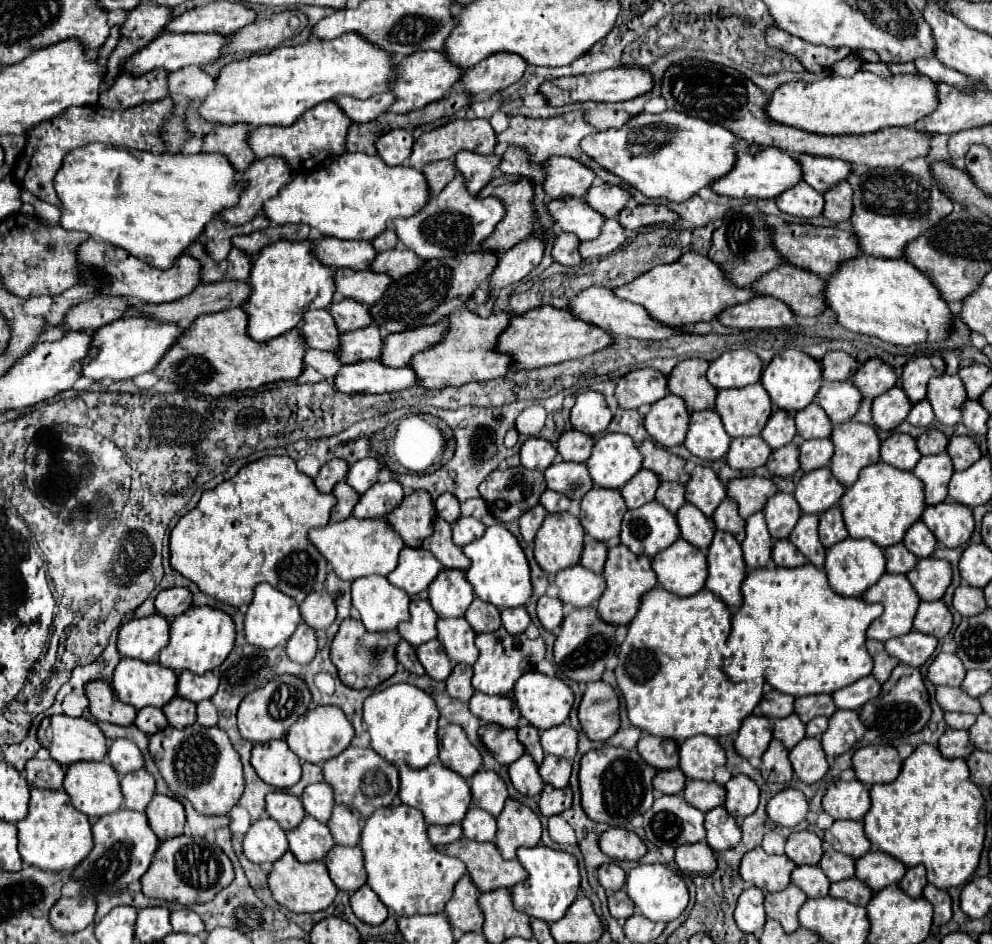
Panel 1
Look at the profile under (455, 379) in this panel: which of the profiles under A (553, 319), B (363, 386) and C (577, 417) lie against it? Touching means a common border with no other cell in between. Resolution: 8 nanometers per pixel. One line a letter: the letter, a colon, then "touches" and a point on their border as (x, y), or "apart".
A: touches (505, 351)
B: touches (414, 373)
C: apart

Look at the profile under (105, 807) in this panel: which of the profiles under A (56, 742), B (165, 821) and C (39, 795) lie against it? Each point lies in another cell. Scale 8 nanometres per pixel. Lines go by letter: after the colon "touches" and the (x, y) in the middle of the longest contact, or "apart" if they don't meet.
A: touches (87, 760)
B: apart
C: touches (73, 805)

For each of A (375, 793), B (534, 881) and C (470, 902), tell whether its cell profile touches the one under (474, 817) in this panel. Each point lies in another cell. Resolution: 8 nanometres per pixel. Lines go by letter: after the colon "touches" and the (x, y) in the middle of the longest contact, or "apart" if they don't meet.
A: apart
B: apart
C: apart

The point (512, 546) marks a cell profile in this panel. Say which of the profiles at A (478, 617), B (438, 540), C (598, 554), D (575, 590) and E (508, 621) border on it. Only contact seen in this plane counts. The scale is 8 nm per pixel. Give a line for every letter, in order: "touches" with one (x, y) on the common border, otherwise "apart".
A: touches (488, 602)
B: touches (466, 557)
C: apart
D: apart
E: touches (512, 607)

